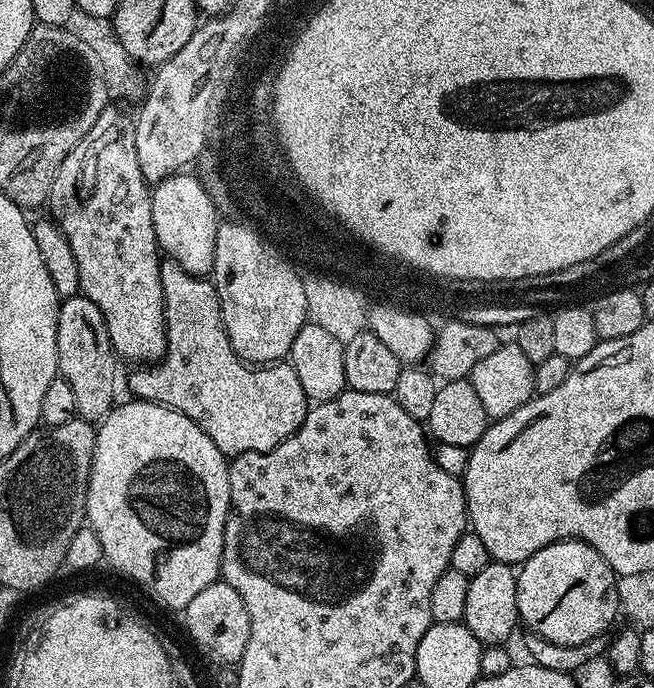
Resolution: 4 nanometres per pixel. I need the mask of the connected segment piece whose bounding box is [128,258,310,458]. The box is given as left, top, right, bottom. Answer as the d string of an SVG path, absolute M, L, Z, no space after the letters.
M171 258L161 259L160 277L162 278L162 294L164 295L164 321L168 331L168 349L164 351L164 357L155 366L133 367L136 369L128 376L128 388L132 391L131 395L137 400L155 400L158 404L165 404L168 408L186 414L186 418L193 420L214 442L214 446L218 446L218 450L225 458L235 458L243 452L269 452L278 447L283 440L293 436L298 430L298 426L302 426L304 416L310 407L310 401L302 390L302 382L298 382L298 374L294 374L291 363L277 362L267 366L253 367L253 365L246 364L241 360L240 355L230 346L230 338L226 334L222 322L222 310L218 302L218 294L211 279L190 274L178 261Z

